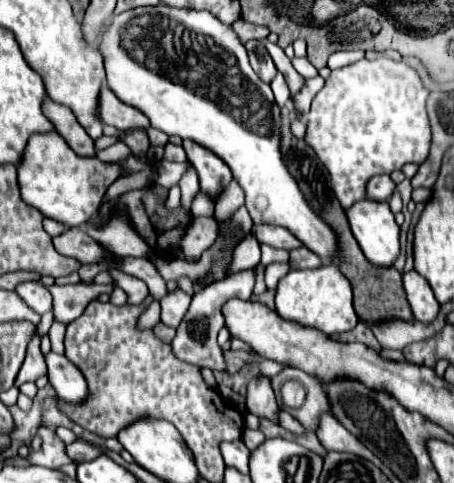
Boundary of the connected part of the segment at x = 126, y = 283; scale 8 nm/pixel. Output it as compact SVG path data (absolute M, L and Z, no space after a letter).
M108 270L108 272L110 272L110 276L114 276L112 280L116 282L116 286L120 286L128 294L130 304L140 304L148 296L148 286L142 280L128 276L120 270Z

